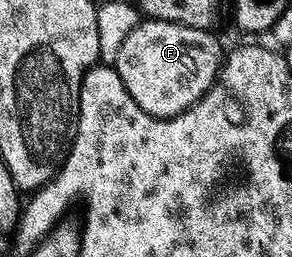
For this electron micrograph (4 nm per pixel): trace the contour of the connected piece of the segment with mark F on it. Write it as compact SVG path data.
M143 21L129 33L128 39L121 45L114 69L119 80L125 85L129 97L142 111L155 119L176 119L178 115L183 115L196 103L200 103L219 80L219 72L225 62L225 50L223 51L222 45L215 37L210 31L189 29L185 25Z

